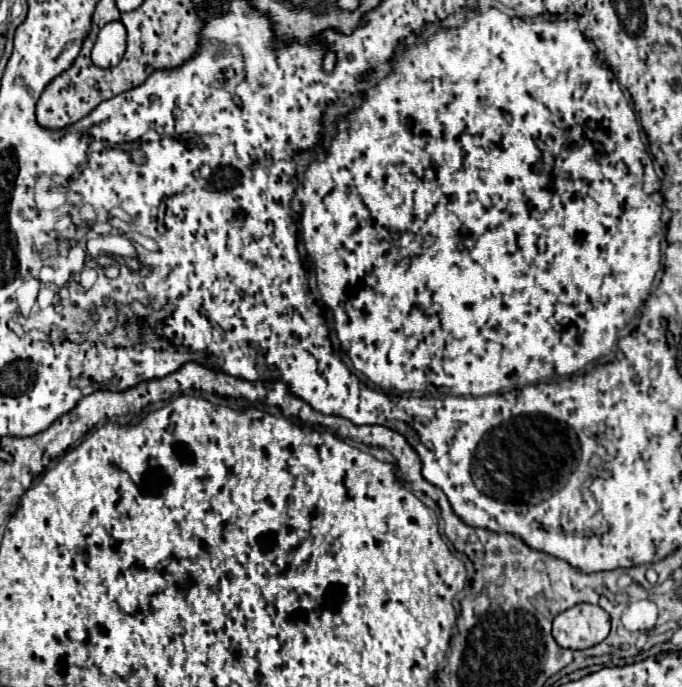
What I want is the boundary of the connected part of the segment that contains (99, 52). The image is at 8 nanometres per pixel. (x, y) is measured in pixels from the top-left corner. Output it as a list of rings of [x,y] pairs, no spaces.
[[[109,22],[109,26],[101,28],[95,40],[91,60],[95,66],[109,68],[121,60],[121,54],[125,54],[125,28],[121,22]]]

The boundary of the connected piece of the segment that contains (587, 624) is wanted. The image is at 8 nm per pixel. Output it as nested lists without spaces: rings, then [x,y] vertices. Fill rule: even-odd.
[[[577,604],[553,620],[553,638],[561,648],[585,650],[609,636],[609,614],[601,606]]]

